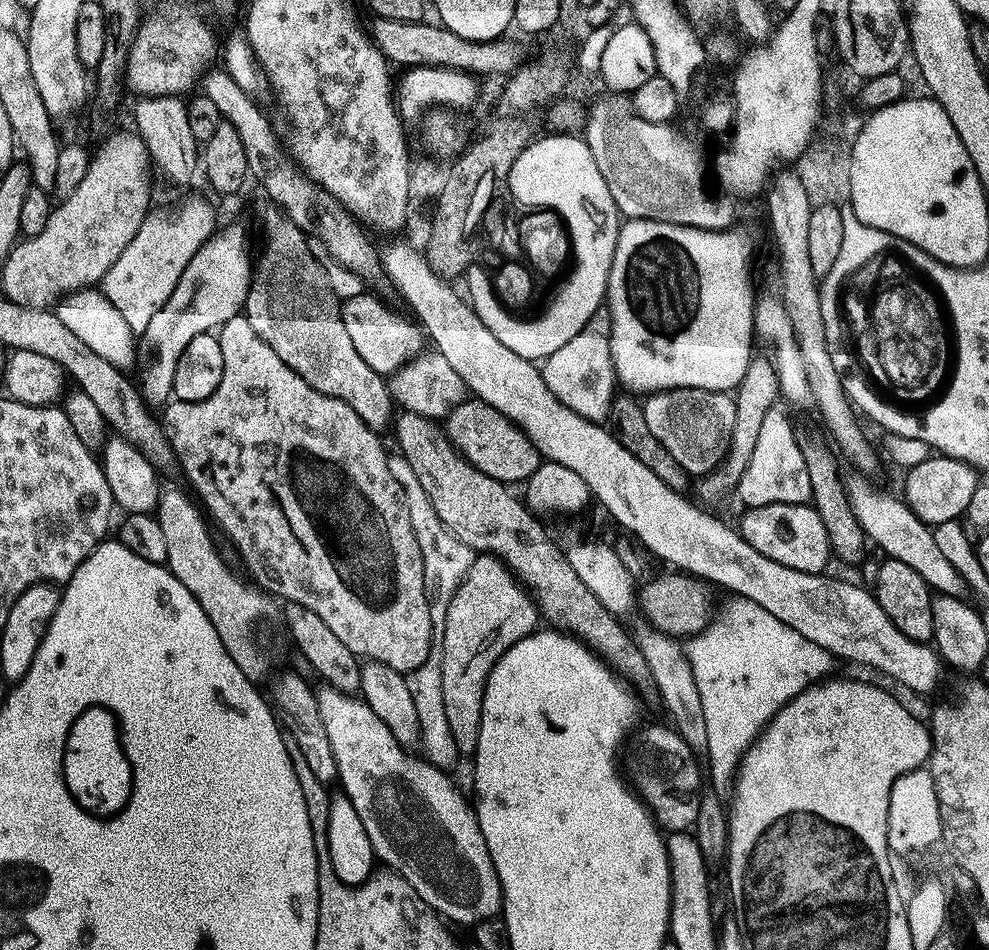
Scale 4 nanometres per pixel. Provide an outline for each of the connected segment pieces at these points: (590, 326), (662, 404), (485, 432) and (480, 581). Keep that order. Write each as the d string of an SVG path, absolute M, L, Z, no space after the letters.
M600 307L559 350L554 350L542 361L542 375L550 394L565 404L574 414L578 414L586 420L600 422L609 415L612 408L613 397L618 392L618 381L616 371L612 366L612 355L610 354L610 314L607 307Z
M669 388L666 392L651 393L642 407L654 438L666 448L678 466L688 472L689 477L707 476L724 460L736 421L736 402L729 393Z
M467 398L443 421L442 429L449 443L481 471L507 486L526 482L542 463L538 449L532 445L523 430L511 424L494 406L475 398Z
M487 554L477 555L475 557L473 565L468 568L468 573L466 573L466 575L464 575L463 582L461 584L459 584L459 586L456 587L456 592L450 598L450 602L448 603L448 609L446 610L446 622L442 626L442 631L441 631L441 632L444 632L444 633L442 633L441 636L440 636L440 633L439 633L439 636L438 636L438 659L439 659L439 662L440 662L440 673L442 674L442 706L446 706L446 722L449 723L449 725L450 725L450 734L454 734L454 746L457 748L457 750L460 751L461 757L464 757L464 758L467 758L467 756L471 757L473 755L473 753L475 753L476 747L478 746L478 734L482 730L482 702L484 701L484 687L486 687L487 684L488 684L488 675L490 673L492 673L492 667L494 665L496 665L496 663L498 662L498 658L502 654L506 654L506 650L510 650L510 646L514 646L515 644L517 644L519 642L519 640L523 640L525 636L531 636L532 635L534 629L537 627L536 622L538 623L537 606L534 603L533 598L530 595L528 589L525 588L524 586L522 586L520 581L518 581L516 579L516 577L513 576L513 572L511 571L511 569L509 569L507 567L507 565L505 565L503 563L503 561L501 561L500 559L497 559L493 555L487 555Z

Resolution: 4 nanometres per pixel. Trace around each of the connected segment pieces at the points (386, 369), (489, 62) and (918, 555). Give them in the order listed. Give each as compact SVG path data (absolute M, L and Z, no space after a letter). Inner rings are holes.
M369 292L345 299L341 303L340 317L346 334L354 345L354 350L361 355L366 366L370 366L380 375L394 374L405 363L422 354L425 349L426 338L420 326L409 317L406 317L407 319L399 317Z
M373 19L370 39L389 65L401 64L401 69L410 68L456 68L459 72L469 73L477 78L492 76L495 72L511 74L520 67L522 57L520 48L511 44L508 38L498 40L464 40L454 35L448 28L435 23L390 22ZM436 27L436 28L435 28Z
M850 472L842 480L847 501L850 502L852 513L862 526L865 537L886 552L884 554L889 559L905 562L906 566L916 570L935 593L963 599L969 591L968 586L937 547L933 529L917 518L905 501L878 492L867 480L869 479L859 472Z

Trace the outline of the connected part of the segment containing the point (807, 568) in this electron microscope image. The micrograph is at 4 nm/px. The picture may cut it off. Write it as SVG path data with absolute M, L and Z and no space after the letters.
M811 503L807 504L767 504L748 508L738 523L738 531L745 542L754 546L758 554L774 558L782 566L790 566L799 572L823 573L830 561L828 535L822 518Z

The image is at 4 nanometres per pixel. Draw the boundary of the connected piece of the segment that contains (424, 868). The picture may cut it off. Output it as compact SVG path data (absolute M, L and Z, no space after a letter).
M324 686L321 689L316 692L316 701L322 722L326 725L326 734L330 737L330 750L334 750L338 784L344 787L341 788L343 795L350 798L354 810L358 810L358 818L362 818L362 826L366 826L366 834L377 861L390 866L391 871L410 882L418 895L453 925L475 926L481 920L499 917L504 907L504 892L500 888L490 850L486 850L486 838L482 838L476 810L469 797L467 800L448 781L447 771L435 768L419 755L410 755L409 749L397 742L394 734L390 734L390 726L386 726L386 722L382 722L382 718L370 710L365 700L339 692L336 688Z

